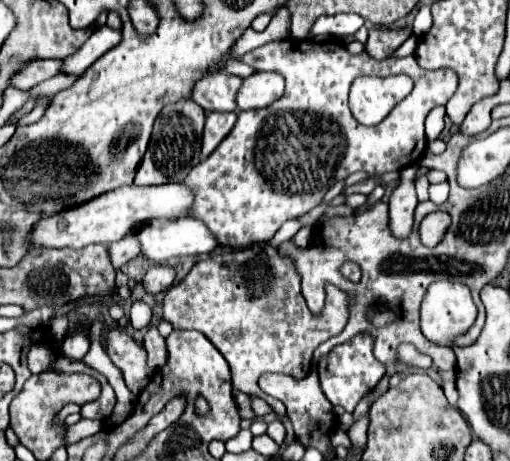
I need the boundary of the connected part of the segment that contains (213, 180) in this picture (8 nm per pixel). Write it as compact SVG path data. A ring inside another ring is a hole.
M284 38L284 40L268 42L268 44L260 46L260 48L254 48L252 52L244 54L240 60L242 60L244 64L248 64L250 68L254 68L256 72L266 70L266 72L278 72L278 74L282 74L282 78L286 80L284 96L282 96L280 100L276 100L274 104L270 104L268 108L240 112L240 114L238 114L238 120L236 120L236 124L234 124L234 128L232 128L232 132L220 142L220 146L218 146L206 160L202 160L200 164L196 164L196 166L188 172L188 176L184 178L184 182L182 182L182 184L186 184L186 186L192 190L192 194L194 194L194 202L192 202L190 210L186 212L186 216L196 218L196 220L202 220L202 222L208 226L208 230L218 238L218 242L220 242L222 246L230 246L230 248L246 248L246 246L262 244L262 242L270 240L270 238L276 234L276 230L278 230L286 220L292 220L292 218L296 218L296 216L300 216L300 214L306 214L308 210L312 210L314 206L318 206L318 204L322 202L326 190L328 190L330 186L334 186L334 182L344 180L348 174L354 174L354 172L358 172L358 170L364 170L364 172L368 172L368 174L384 174L384 172L396 172L396 170L402 170L404 166L416 164L416 162L422 158L424 150L426 150L426 136L424 136L424 118L426 118L426 114L428 114L434 106L446 104L448 94L454 92L454 86L452 86L452 84L454 84L454 72L452 72L452 70L424 70L424 68L416 68L414 64L417 64L417 62L414 57L405 59L405 65L403 66L402 58L388 58L388 60L378 62L378 60L372 60L370 56L366 56L364 52L358 54L358 56L352 56L340 40L316 42L316 40ZM404 73L408 73L406 75L414 80L414 92L410 92L410 96L406 96L406 98L386 116L386 120L384 120L382 124L378 124L378 126L362 126L362 124L358 124L358 122L354 120L350 108L348 108L348 88L352 86L352 82L354 82L358 76L382 76L382 78L384 78L384 76Z

